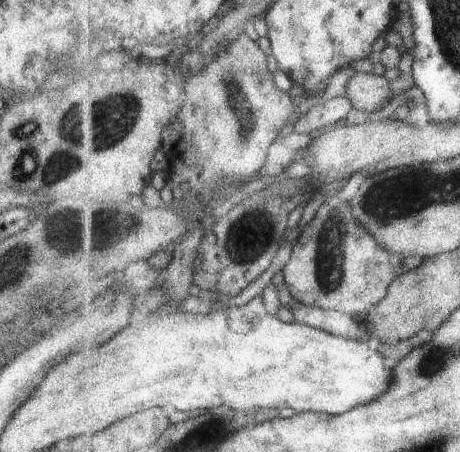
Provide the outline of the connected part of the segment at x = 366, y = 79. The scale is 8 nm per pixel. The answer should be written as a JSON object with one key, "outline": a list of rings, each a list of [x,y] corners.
{"outline":[[[356,72],[356,74],[348,81],[345,95],[351,98],[355,108],[365,110],[378,117],[383,108],[387,107],[393,100],[393,88],[390,81],[385,76],[376,73]]]}

